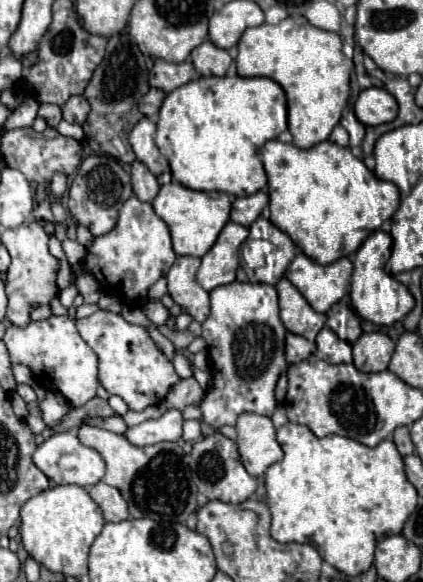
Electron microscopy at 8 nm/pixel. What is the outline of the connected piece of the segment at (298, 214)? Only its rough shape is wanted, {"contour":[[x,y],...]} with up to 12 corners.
{"contour":[[330,140],[260,150],[270,222],[318,264],[400,204]]}

